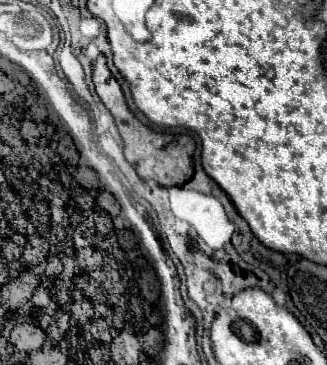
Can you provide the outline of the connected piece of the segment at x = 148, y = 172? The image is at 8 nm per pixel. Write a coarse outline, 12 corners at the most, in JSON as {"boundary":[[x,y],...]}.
{"boundary":[[104,55],[94,63],[100,101],[114,115],[124,157],[162,187],[194,169],[188,135],[156,133],[128,109]]}

